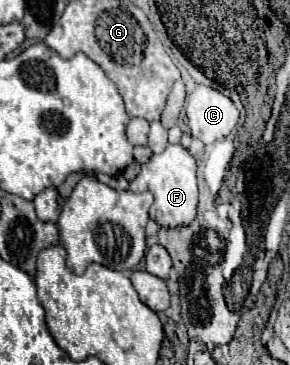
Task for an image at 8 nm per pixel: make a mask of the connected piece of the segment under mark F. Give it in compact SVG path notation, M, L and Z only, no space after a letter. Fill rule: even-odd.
M167 145L163 153L153 155L147 163L141 165L139 175L129 185L131 191L151 191L155 201L151 205L151 219L161 227L179 227L189 225L195 219L197 209L197 177L195 177L195 159L183 145Z

